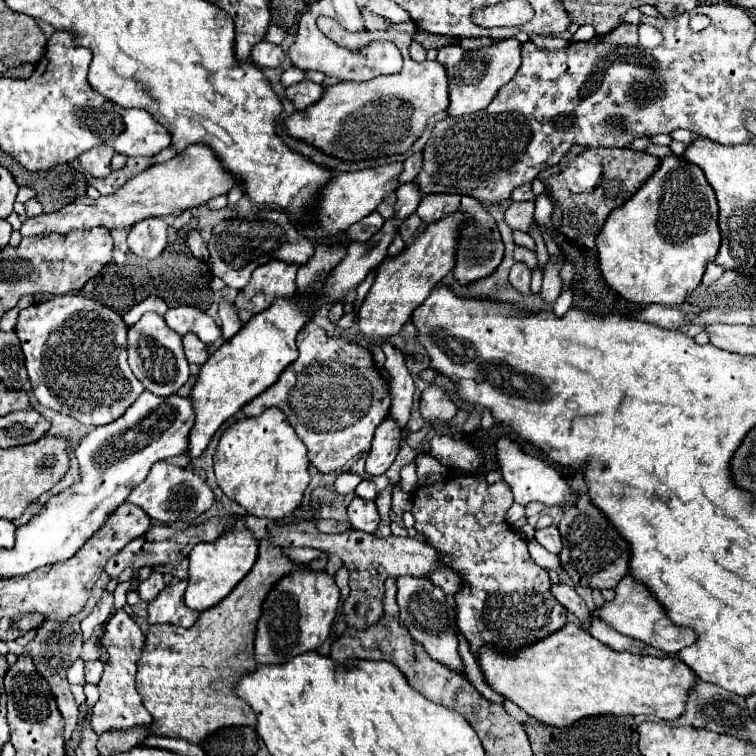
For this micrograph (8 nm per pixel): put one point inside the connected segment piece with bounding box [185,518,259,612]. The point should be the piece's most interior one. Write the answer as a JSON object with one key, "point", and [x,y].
{"point":[215,568]}

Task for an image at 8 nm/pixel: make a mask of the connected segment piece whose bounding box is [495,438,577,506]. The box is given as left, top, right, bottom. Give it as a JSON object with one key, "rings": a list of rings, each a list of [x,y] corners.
{"rings":[[[499,438],[495,440],[495,454],[497,454],[497,462],[499,468],[505,476],[505,482],[511,486],[515,502],[519,504],[529,504],[533,500],[543,502],[545,506],[563,506],[563,504],[575,504],[577,494],[571,490],[571,486],[561,478],[561,474],[547,462],[529,456],[523,452],[523,448],[509,440],[509,438]]]}

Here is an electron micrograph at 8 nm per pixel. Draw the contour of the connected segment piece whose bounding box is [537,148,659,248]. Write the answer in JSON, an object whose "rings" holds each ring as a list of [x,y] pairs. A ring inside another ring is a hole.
{"rings":[[[607,148],[603,154],[603,178],[601,184],[587,192],[587,194],[573,194],[573,192],[565,192],[565,180],[561,176],[561,168],[559,166],[551,166],[543,172],[539,172],[539,180],[545,184],[551,200],[553,200],[553,214],[551,214],[551,222],[553,228],[559,230],[561,234],[565,234],[567,238],[585,244],[587,248],[595,248],[595,238],[601,232],[609,212],[617,206],[621,206],[629,196],[633,196],[633,192],[655,172],[659,164],[659,158],[649,156],[645,152],[635,152],[629,148]]]}

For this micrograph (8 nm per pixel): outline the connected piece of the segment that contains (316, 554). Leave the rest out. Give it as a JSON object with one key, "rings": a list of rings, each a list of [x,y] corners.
{"rings":[[[285,548],[285,554],[289,554],[291,560],[301,562],[301,564],[309,564],[311,560],[323,558],[325,554],[319,550],[311,550],[311,548]]]}

